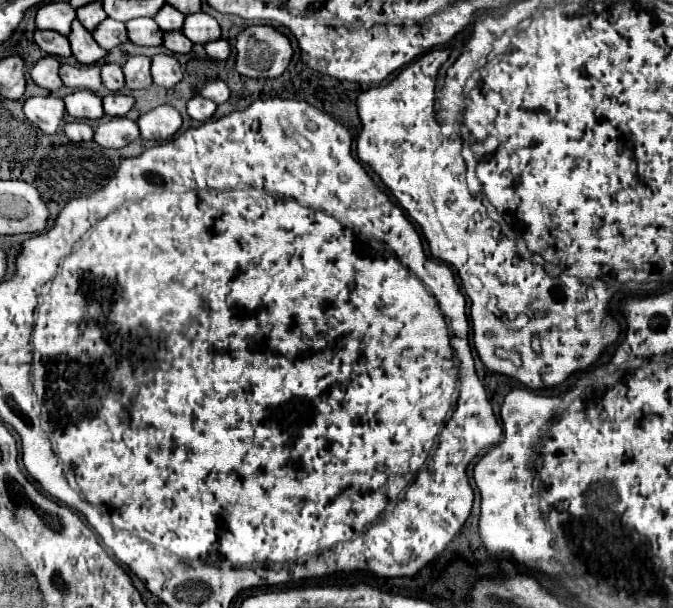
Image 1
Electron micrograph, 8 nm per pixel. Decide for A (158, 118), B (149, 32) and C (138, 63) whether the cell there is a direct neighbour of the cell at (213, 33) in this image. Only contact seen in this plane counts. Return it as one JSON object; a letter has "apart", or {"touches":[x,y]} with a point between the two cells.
{"A":"apart","B":"apart","C":"apart"}

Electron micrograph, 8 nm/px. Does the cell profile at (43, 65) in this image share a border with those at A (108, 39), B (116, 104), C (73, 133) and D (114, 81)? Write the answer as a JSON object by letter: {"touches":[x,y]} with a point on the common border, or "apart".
{"A":"apart","B":"apart","C":"apart","D":"apart"}

